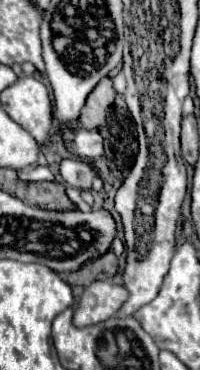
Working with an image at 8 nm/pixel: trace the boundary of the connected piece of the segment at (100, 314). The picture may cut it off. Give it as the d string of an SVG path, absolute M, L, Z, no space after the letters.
M96 281L90 283L74 311L74 325L86 327L94 323L102 323L116 315L116 311L128 299L128 291L122 285L114 285L112 281Z

